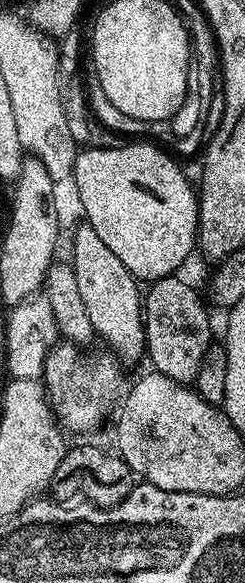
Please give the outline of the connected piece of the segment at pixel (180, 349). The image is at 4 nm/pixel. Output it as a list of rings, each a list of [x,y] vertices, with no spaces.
[[[175,274],[172,276],[165,276],[164,278],[160,278],[159,280],[153,281],[149,285],[150,289],[145,289],[144,292],[144,319],[146,322],[146,356],[148,360],[151,360],[153,371],[159,372],[162,375],[167,375],[168,378],[172,378],[176,383],[184,384],[184,385],[193,385],[197,378],[197,374],[200,373],[201,363],[204,362],[204,356],[208,354],[209,348],[212,345],[212,339],[210,339],[210,316],[206,313],[207,305],[204,303],[202,305],[202,300],[198,297],[198,292],[193,288],[192,285],[189,284],[186,280],[181,280],[181,275]]]

